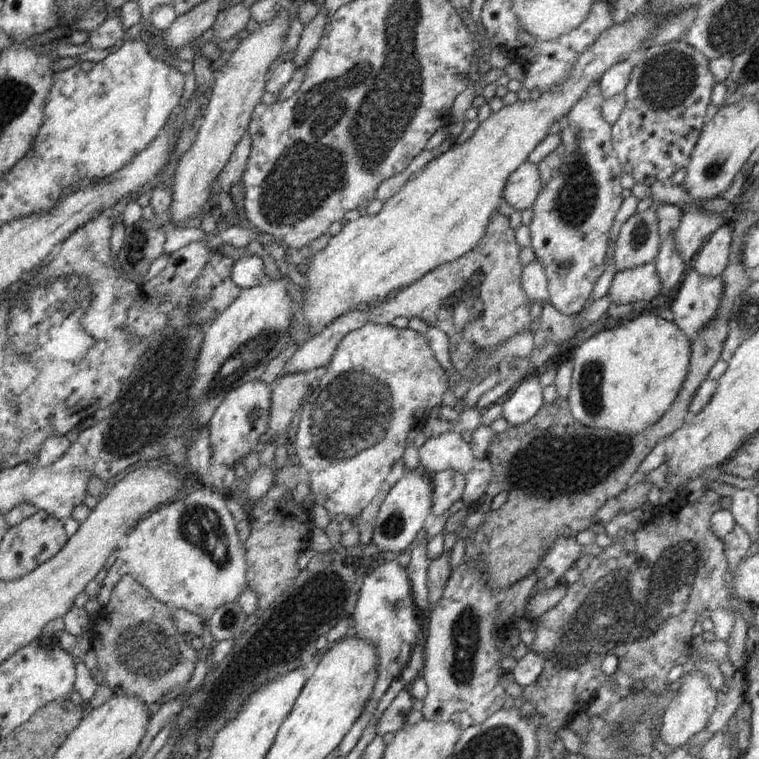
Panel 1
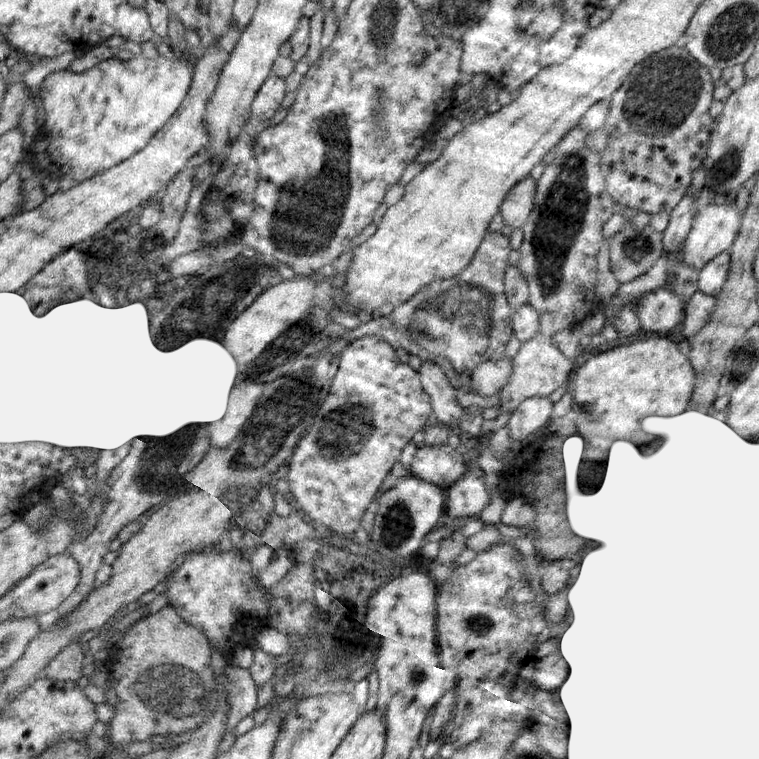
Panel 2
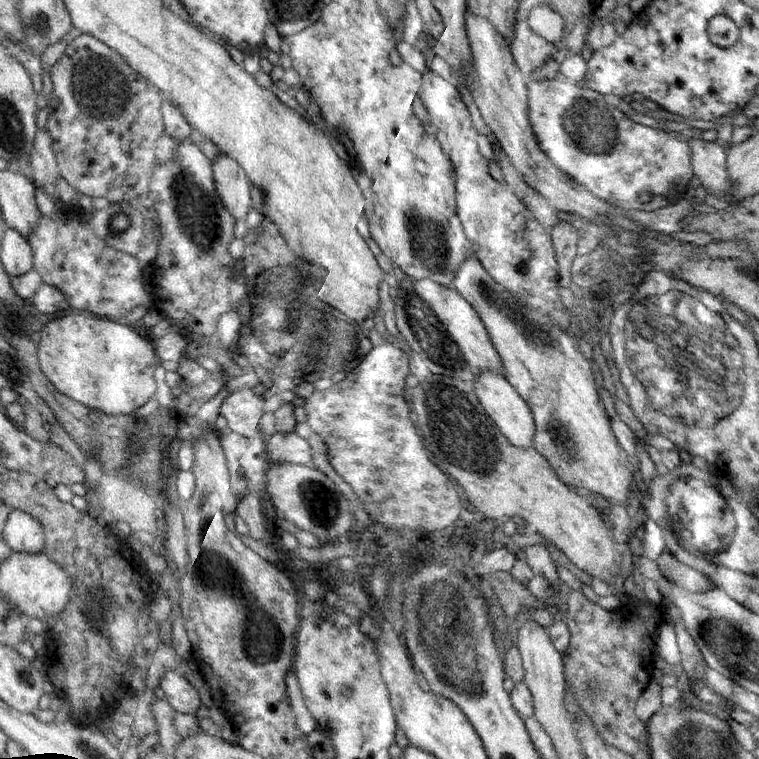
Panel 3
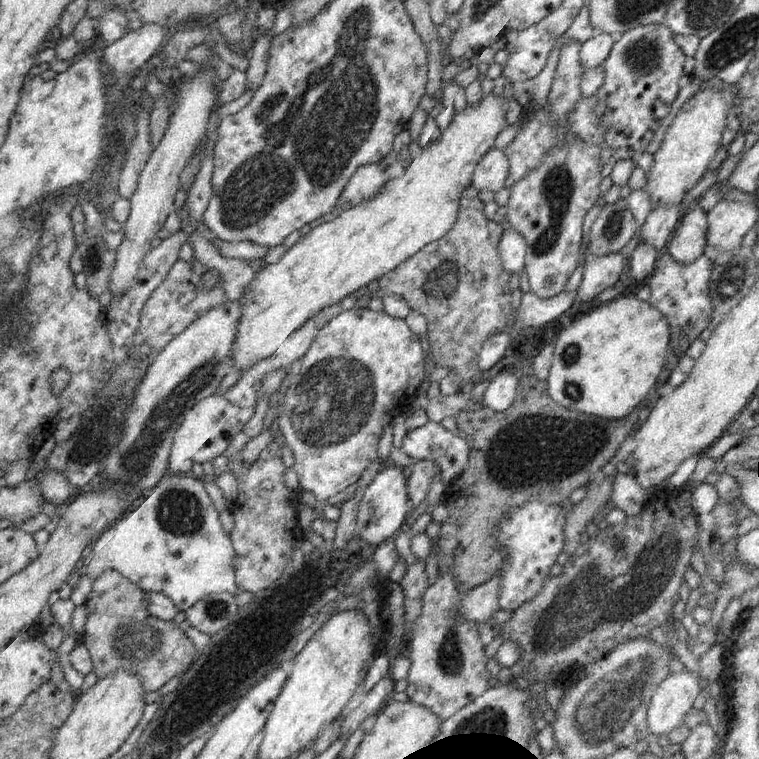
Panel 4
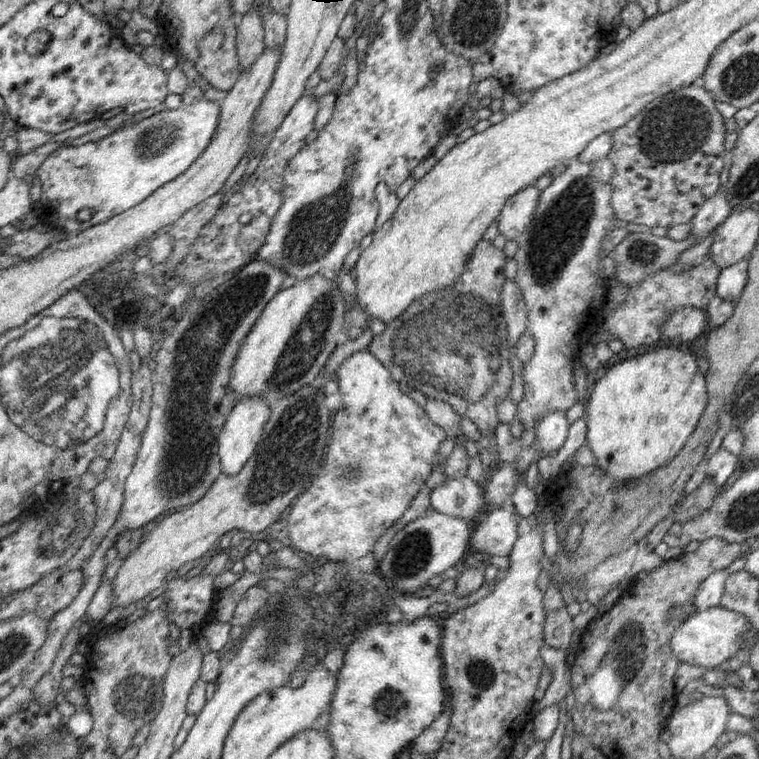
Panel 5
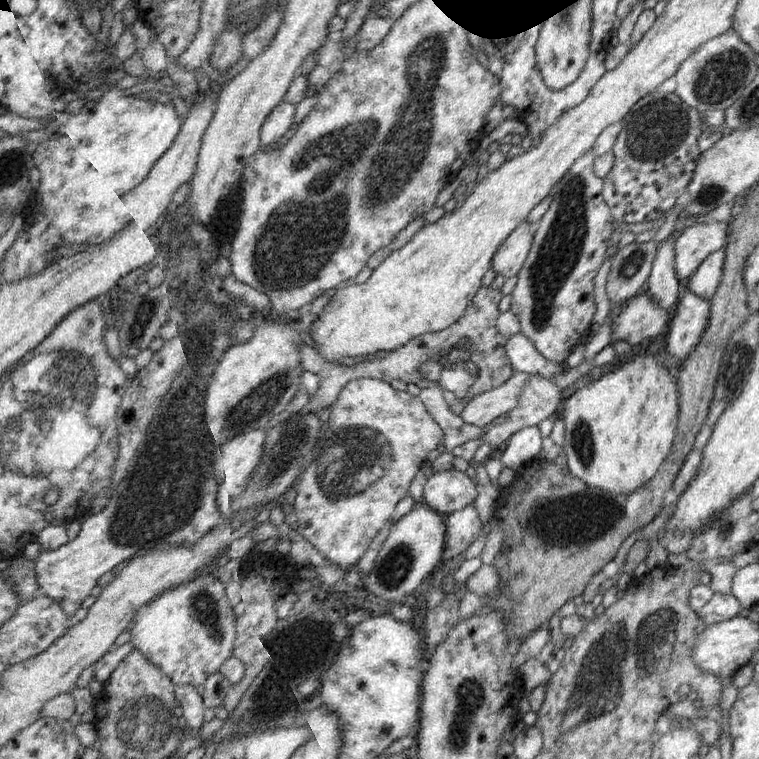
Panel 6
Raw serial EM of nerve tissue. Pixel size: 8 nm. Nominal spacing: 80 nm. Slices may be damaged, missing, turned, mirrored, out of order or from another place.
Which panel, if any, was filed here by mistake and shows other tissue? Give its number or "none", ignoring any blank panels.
none

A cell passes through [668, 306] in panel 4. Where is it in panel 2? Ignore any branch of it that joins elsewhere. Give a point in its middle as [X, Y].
[698, 311]

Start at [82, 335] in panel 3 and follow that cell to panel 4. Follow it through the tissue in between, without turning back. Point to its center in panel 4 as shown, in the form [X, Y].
[606, 364]

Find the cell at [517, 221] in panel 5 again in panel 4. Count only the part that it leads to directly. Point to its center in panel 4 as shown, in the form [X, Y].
[491, 173]

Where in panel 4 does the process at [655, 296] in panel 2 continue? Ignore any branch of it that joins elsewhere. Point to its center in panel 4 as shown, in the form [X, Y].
[600, 272]

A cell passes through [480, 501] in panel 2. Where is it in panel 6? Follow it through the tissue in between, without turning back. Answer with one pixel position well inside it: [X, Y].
[460, 530]

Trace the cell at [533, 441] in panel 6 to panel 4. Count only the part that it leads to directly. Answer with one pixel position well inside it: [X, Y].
[501, 393]

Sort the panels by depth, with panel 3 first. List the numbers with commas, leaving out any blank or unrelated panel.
3, 5, 2, 6, 1, 4

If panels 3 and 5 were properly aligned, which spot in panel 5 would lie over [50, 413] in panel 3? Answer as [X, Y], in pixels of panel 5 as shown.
[693, 466]

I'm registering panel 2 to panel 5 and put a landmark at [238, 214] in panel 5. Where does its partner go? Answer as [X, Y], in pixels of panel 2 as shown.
[227, 187]

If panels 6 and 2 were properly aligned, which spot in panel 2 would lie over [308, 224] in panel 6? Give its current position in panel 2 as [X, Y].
[312, 193]

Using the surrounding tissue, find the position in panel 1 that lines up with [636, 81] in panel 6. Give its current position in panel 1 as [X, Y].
[643, 27]

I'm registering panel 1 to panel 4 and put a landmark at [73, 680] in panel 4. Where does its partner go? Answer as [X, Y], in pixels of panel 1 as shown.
[87, 690]

